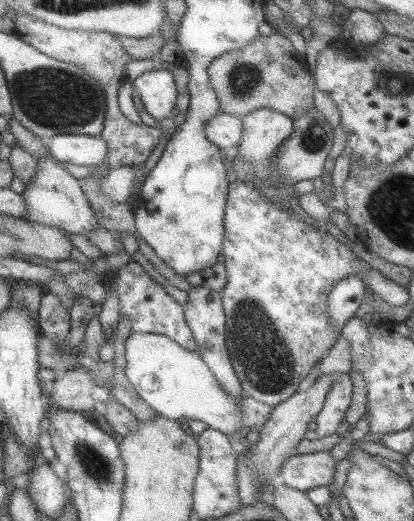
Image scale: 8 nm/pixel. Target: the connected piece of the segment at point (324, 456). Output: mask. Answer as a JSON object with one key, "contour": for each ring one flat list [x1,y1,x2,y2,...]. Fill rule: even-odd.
{"contour":[[330,451,314,454,292,454,278,477,279,483,306,492,317,486,331,486,336,471,336,462]]}

